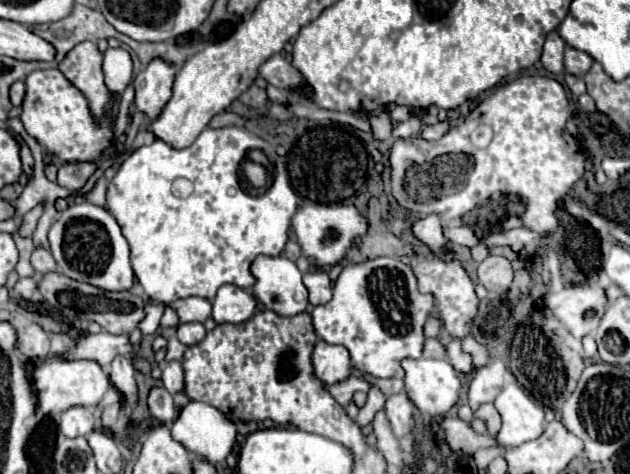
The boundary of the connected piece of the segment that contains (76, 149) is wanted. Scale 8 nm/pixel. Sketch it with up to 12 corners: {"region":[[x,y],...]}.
{"region":[[59,69],[33,71],[21,123],[61,163],[113,139]]}

